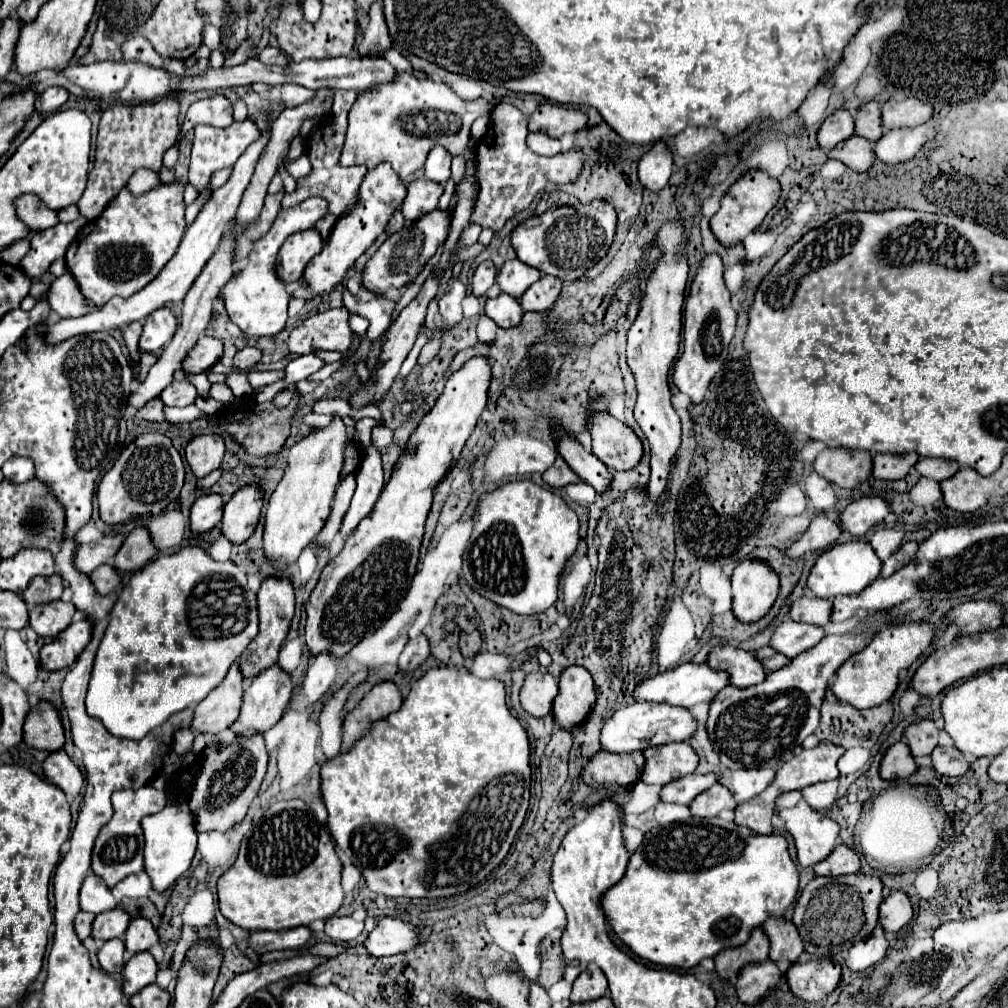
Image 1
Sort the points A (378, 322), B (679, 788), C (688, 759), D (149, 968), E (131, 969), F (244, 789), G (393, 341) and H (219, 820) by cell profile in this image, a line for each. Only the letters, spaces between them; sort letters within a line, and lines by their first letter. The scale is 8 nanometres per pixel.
A
B
C
D E
F H
G

